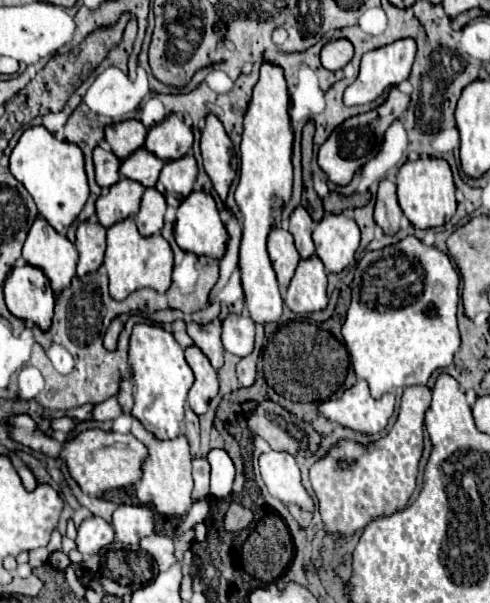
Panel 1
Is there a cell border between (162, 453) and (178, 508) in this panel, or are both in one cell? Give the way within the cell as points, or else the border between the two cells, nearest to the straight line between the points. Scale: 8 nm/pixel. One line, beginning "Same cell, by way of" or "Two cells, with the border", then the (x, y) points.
Same cell, by way of (173, 481)

